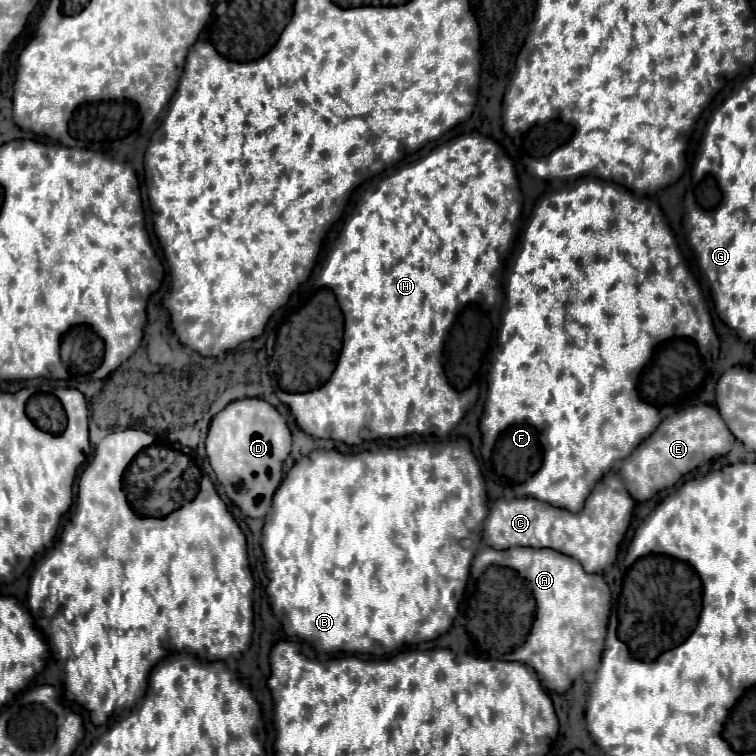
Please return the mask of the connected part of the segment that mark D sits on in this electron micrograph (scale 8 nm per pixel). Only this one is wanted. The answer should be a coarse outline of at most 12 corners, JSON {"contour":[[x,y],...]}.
{"contour":[[261,399],[213,417],[207,457],[227,499],[267,515],[291,451]]}

